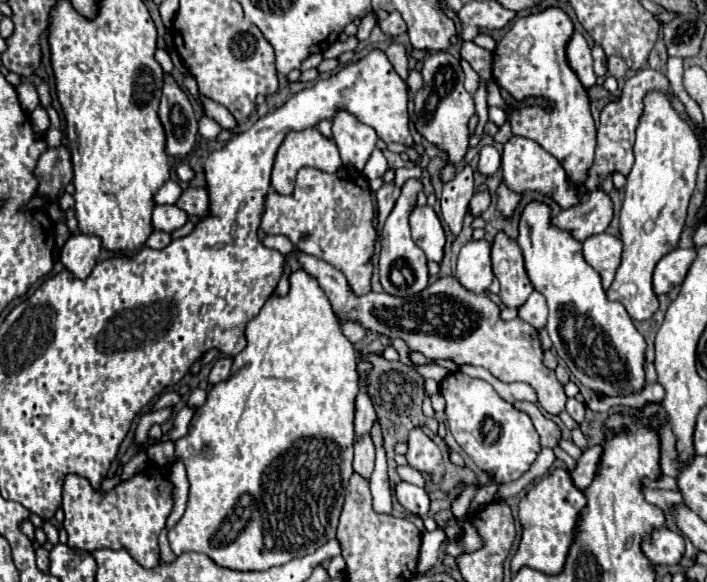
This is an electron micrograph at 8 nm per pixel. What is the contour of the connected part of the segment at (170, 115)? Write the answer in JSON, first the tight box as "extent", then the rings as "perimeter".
{"extent":[159,74,197,158],"perimeter":[[[171,74],[163,76],[163,96],[159,106],[159,118],[167,134],[167,154],[171,158],[187,156],[197,138],[197,120],[187,94],[179,88]]]}

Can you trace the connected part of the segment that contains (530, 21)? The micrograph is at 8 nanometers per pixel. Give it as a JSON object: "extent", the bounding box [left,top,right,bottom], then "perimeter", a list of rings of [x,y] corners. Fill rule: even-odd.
{"extent":[493,6,595,198],"perimeter":[[[551,6],[543,12],[519,18],[493,52],[493,78],[517,100],[543,98],[555,104],[553,112],[545,112],[543,108],[513,110],[509,116],[511,132],[539,142],[549,154],[553,154],[567,172],[569,182],[577,188],[579,198],[583,198],[587,196],[587,172],[593,166],[595,122],[591,118],[587,90],[579,84],[575,72],[567,68],[567,58],[563,56],[563,44],[567,44],[571,32],[573,22],[559,6]]]}

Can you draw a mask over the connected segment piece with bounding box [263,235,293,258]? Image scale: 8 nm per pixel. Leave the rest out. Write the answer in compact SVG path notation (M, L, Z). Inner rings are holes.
M267 235L265 236L265 240L263 240L263 244L265 244L267 248L273 248L273 250L281 252L283 258L289 256L289 252L291 252L291 248L293 248L293 244L282 235Z

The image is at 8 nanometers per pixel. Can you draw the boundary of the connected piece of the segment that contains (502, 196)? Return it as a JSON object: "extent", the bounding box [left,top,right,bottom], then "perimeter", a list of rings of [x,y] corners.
{"extent":[495,182,521,220],"perimeter":[[[503,182],[499,184],[499,188],[497,188],[495,194],[497,194],[497,212],[501,214],[501,218],[511,220],[513,214],[515,214],[515,210],[521,204],[521,194],[511,192]]]}

